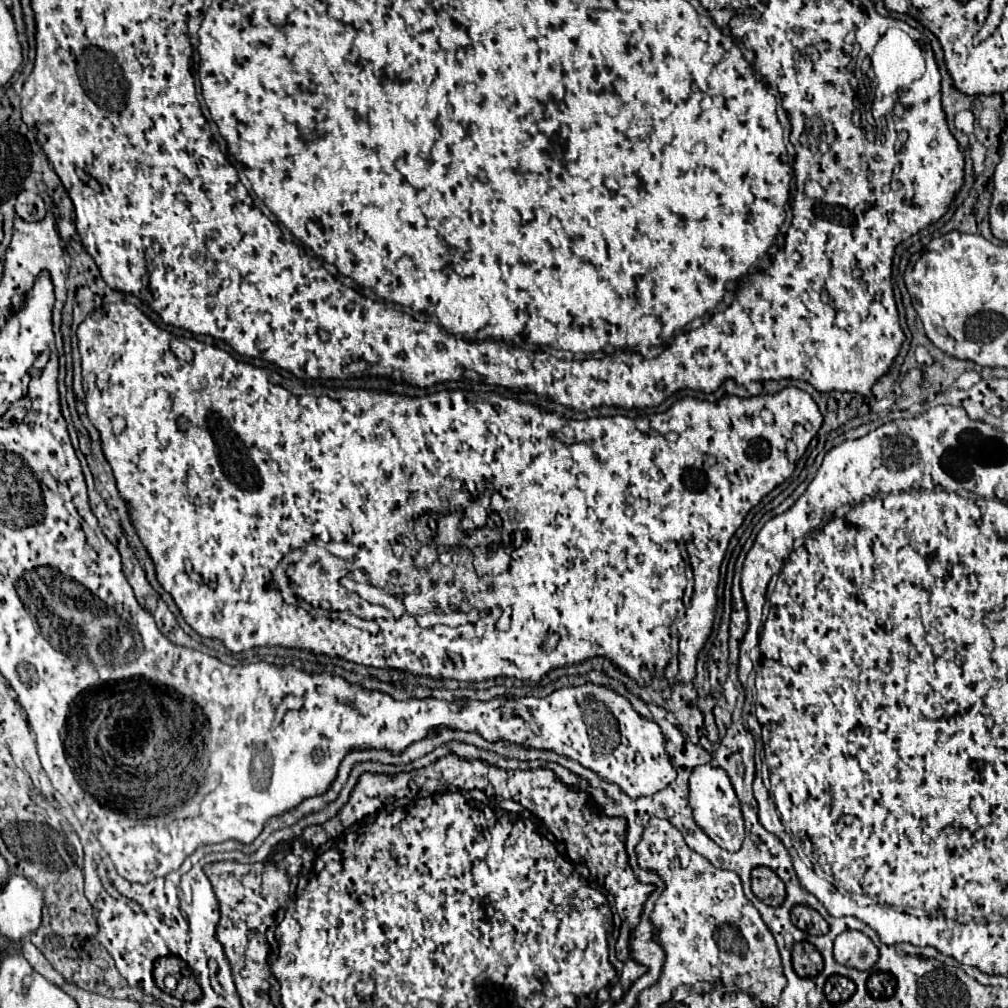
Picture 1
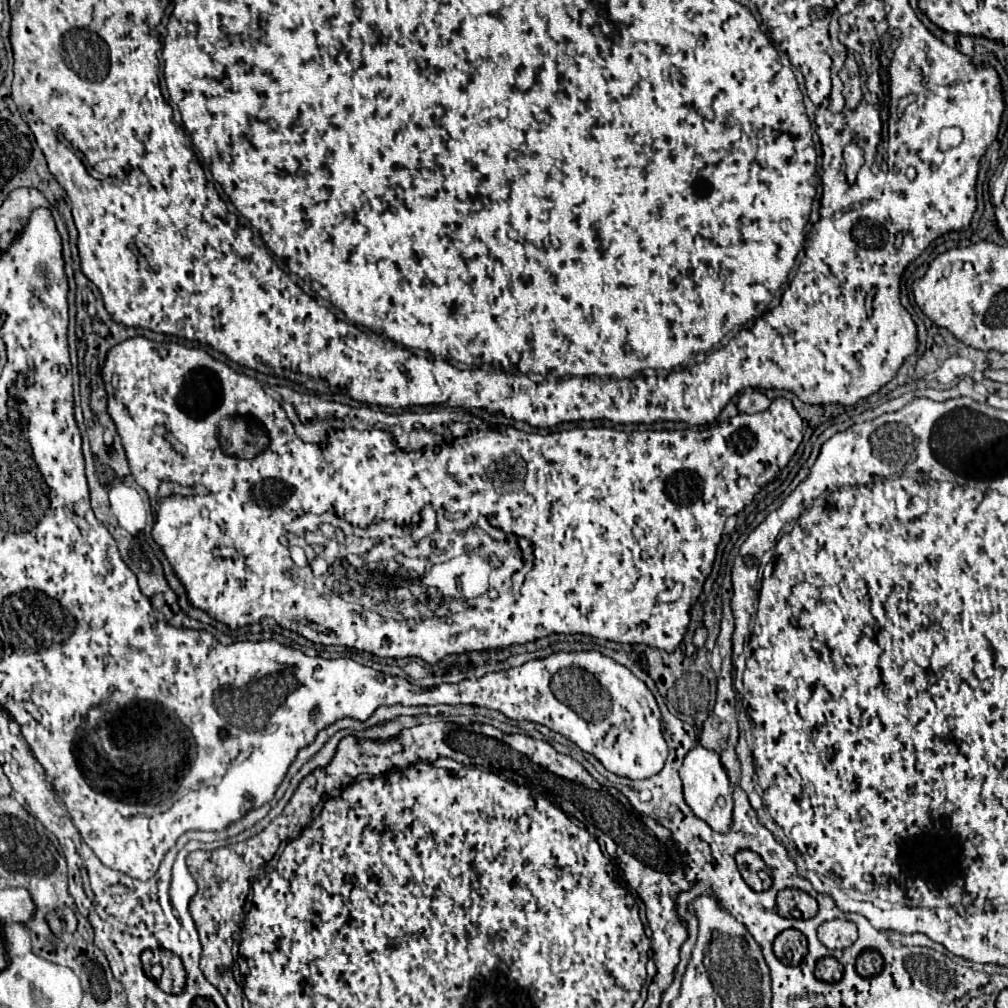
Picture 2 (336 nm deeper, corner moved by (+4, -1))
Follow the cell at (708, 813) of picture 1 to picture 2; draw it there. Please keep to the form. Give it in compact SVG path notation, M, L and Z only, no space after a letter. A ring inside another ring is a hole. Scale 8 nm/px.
M697 744L693 750L687 752L683 766L679 768L679 776L683 780L685 802L695 812L695 816L705 820L715 832L727 832L731 828L731 812L733 812L731 794L733 794L733 788L729 784L725 768L719 760L719 754Z

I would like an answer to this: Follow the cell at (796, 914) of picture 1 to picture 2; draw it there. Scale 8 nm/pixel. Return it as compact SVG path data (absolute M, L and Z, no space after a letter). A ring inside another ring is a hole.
M785 888L777 894L777 912L783 918L791 918L791 910L801 910L803 918L813 918L817 914L817 900L811 898L807 892L797 888Z

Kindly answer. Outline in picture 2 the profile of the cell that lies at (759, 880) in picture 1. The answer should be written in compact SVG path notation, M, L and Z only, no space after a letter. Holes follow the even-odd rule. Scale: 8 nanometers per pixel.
M739 850L737 856L737 866L739 866L739 872L743 876L743 880L757 892L761 890L769 890L771 888L771 868L761 860L759 854L751 852L751 850Z

